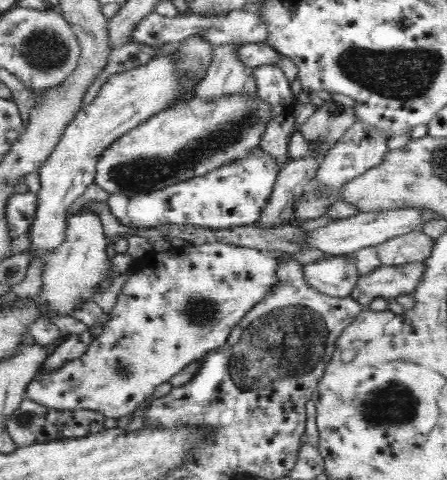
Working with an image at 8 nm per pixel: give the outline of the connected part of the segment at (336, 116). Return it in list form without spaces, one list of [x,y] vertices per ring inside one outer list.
[[[326,100],[314,109],[314,114],[297,131],[310,143],[306,156],[324,158],[325,154],[348,132],[355,123],[353,108]]]

